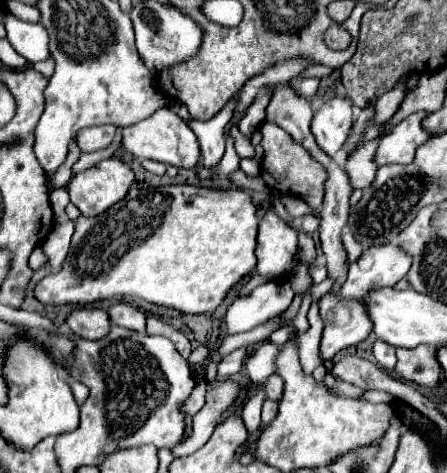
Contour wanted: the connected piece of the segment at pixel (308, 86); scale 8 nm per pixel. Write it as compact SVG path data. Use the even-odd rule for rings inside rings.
M305 77L301 83L299 83L299 87L297 87L299 91L297 93L301 93L301 95L307 95L307 97L313 97L315 93L317 93L317 89L319 89L319 79L309 79L309 77Z

